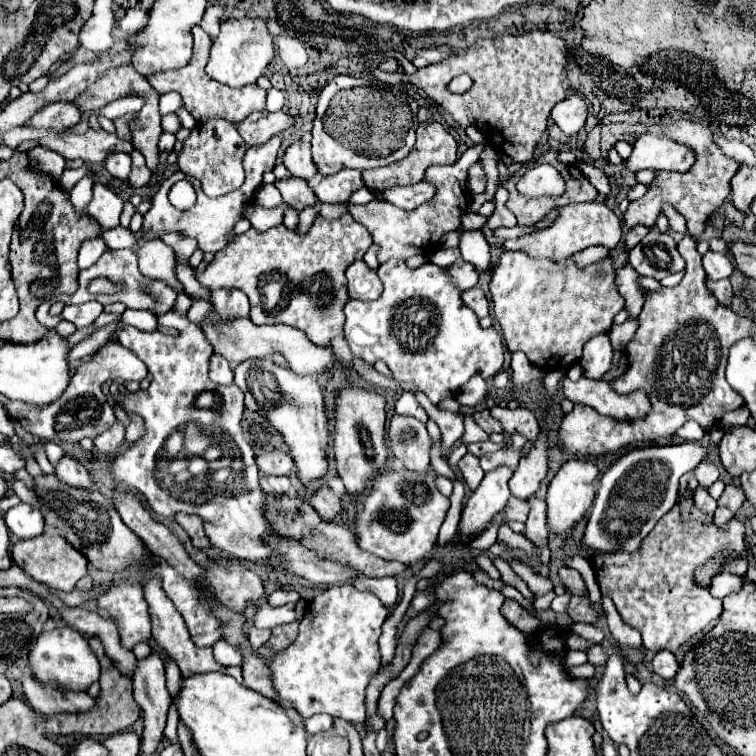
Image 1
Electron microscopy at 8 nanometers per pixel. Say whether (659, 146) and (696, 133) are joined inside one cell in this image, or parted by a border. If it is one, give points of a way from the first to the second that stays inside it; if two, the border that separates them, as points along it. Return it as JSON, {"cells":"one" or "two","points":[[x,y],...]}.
{"cells":"two","points":[[652,132],[654,136],[669,138],[671,141],[675,141],[675,143],[686,145],[695,152],[695,162],[688,171],[659,172]]}

